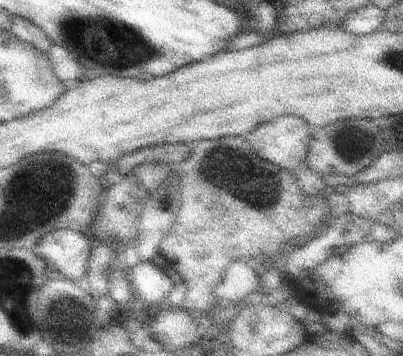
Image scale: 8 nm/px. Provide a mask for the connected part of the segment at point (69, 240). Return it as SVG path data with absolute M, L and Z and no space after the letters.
M58 228L43 236L31 250L51 262L53 268L57 266L69 280L83 280L89 272L92 249L88 238L77 230Z

